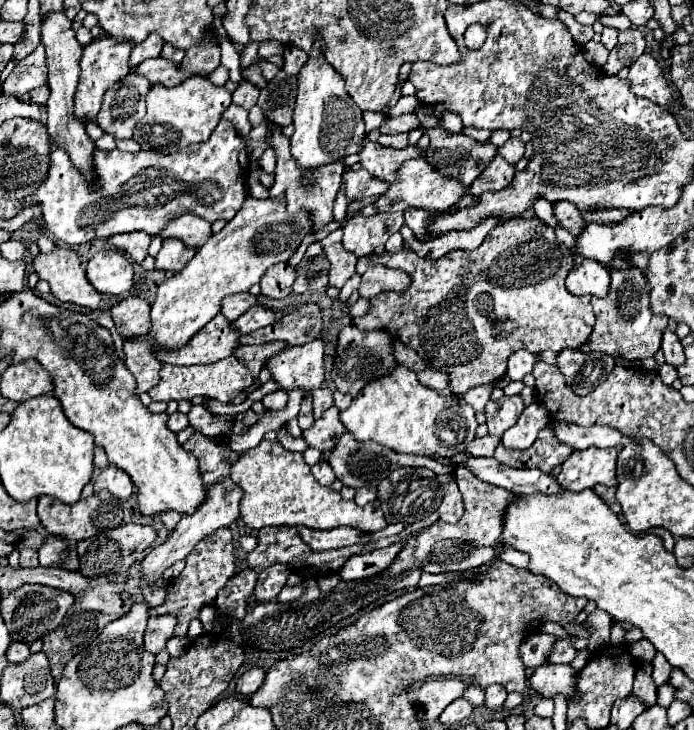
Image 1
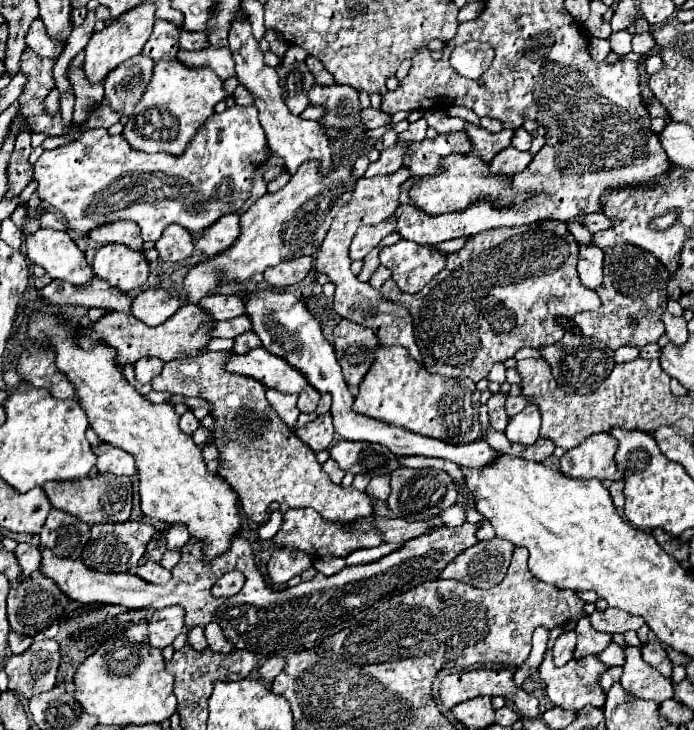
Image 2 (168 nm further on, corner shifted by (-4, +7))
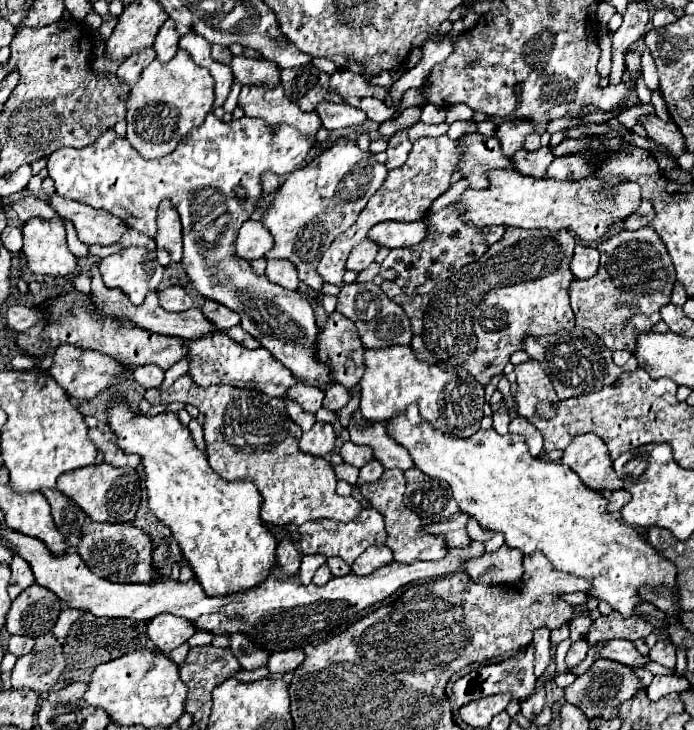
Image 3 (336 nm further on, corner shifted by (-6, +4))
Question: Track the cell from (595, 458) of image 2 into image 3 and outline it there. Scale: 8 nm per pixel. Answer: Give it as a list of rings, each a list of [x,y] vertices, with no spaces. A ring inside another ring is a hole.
[[[596,434],[576,436],[562,454],[562,464],[570,466],[590,490],[620,490],[622,480],[612,468],[606,444]]]

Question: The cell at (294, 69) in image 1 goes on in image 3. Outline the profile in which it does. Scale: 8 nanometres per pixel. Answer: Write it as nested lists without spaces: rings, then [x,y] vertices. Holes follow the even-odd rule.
[[[338,70],[336,74],[332,74],[330,90],[338,92],[342,98],[348,98],[348,96],[358,96],[358,98],[372,96],[372,98],[378,98],[378,100],[384,100],[384,102],[388,100],[388,90],[386,88],[370,86],[364,76],[348,72],[348,70]]]

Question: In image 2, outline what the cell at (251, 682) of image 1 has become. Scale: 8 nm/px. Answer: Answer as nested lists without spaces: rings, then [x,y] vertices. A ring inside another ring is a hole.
[[[270,657],[264,661],[264,665],[258,667],[258,679],[260,681],[274,681],[274,677],[282,671],[284,657]]]

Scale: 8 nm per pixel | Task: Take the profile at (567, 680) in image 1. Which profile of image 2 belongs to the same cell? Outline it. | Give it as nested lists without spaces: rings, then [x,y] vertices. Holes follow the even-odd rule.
[[[546,653],[542,665],[538,667],[538,677],[546,683],[546,693],[556,707],[568,709],[568,711],[578,711],[584,705],[594,705],[594,707],[604,705],[606,699],[598,685],[598,673],[602,673],[602,669],[606,669],[606,665],[602,665],[594,655],[588,655],[584,659],[572,659],[570,663],[562,665],[562,667],[554,667],[552,655]]]

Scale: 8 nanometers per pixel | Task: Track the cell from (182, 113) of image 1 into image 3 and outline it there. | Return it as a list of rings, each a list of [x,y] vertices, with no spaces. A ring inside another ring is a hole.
[[[178,50],[170,62],[154,60],[144,68],[138,84],[130,88],[126,104],[128,142],[144,158],[162,158],[170,154],[192,128],[204,122],[214,106],[214,80],[208,70],[194,64],[188,52]]]

